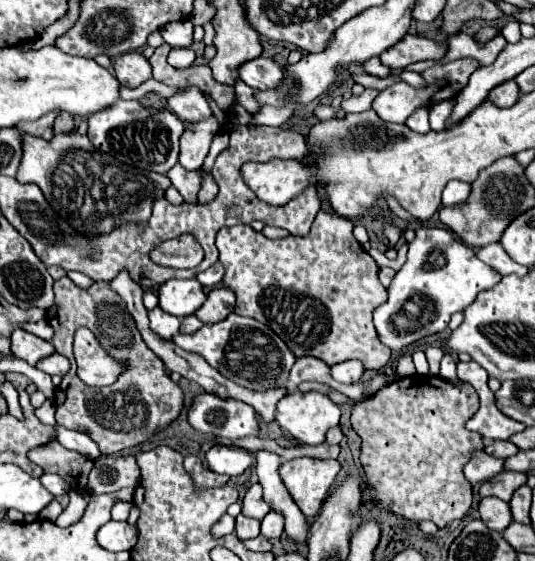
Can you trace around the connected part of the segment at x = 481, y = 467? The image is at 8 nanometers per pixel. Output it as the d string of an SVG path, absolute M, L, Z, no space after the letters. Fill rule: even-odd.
M475 452L475 456L467 462L465 466L465 478L469 480L471 486L477 486L493 476L497 476L503 470L503 460L491 458L485 452Z

